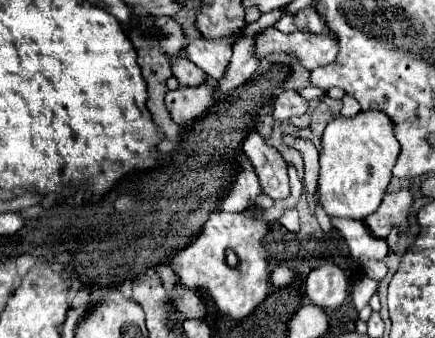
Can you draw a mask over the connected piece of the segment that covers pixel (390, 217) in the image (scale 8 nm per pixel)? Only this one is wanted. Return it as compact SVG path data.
M402 189L398 193L386 193L382 205L372 215L368 215L366 225L378 239L386 239L392 227L398 227L398 229L408 227L406 215L408 215L410 205L412 205L410 191Z

